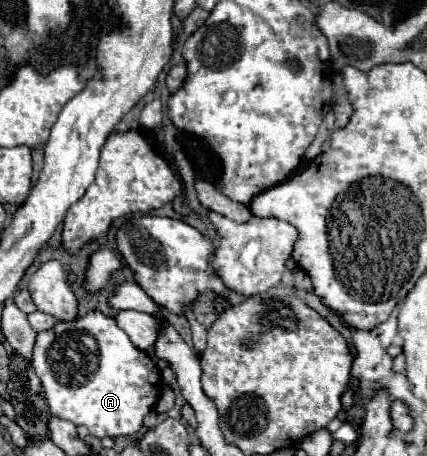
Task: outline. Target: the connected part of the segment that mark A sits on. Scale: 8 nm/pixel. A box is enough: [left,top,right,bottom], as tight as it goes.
[32,311,162,439]

